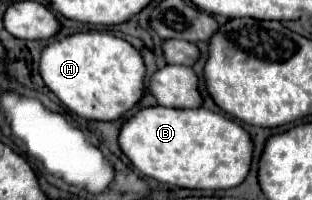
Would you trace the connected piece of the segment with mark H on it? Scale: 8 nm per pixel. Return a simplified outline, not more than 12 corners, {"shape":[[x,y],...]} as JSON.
{"shape":[[109,32],[51,42],[39,70],[85,120],[147,92],[141,52]]}

